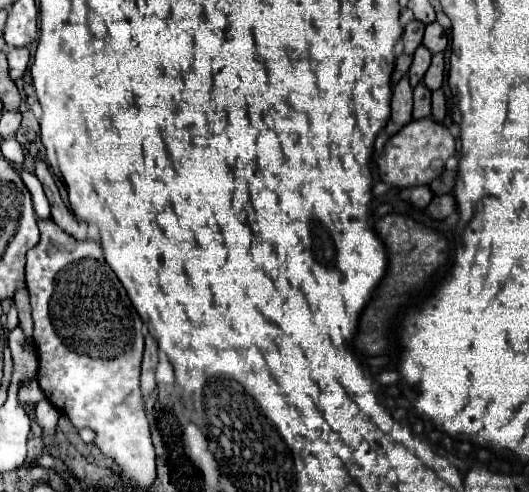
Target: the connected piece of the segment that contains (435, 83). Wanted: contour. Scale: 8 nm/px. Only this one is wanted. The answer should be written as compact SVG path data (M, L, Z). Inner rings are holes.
M435 54L433 60L431 60L431 66L429 66L429 70L425 72L425 78L423 78L423 82L429 90L441 88L441 84L443 84L443 66L445 66L443 54Z

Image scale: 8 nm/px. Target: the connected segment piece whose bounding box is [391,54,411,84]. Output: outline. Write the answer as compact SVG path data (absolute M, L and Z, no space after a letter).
M401 54L401 56L397 58L397 62L395 62L395 70L393 70L393 76L391 76L393 84L395 84L395 82L399 82L399 80L401 80L401 78L407 74L409 66L411 66L411 56Z

